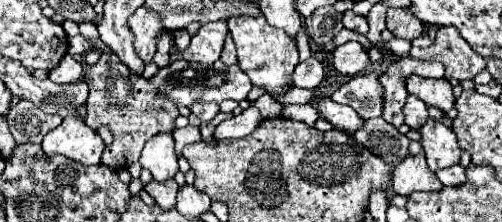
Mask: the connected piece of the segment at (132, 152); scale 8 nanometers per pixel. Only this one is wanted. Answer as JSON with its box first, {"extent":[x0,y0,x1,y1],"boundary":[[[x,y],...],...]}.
{"extent":[84,53,178,169],"boundary":[[[102,53],[98,63],[86,69],[84,81],[90,87],[88,115],[84,119],[86,125],[92,127],[94,131],[100,125],[106,125],[114,135],[114,143],[106,147],[102,153],[104,165],[110,165],[112,169],[128,167],[130,163],[138,161],[142,147],[150,137],[164,131],[172,133],[176,129],[174,127],[174,119],[178,117],[176,105],[172,101],[166,101],[166,97],[156,95],[156,89],[152,89],[150,81],[132,75],[130,69],[112,53]]]}

